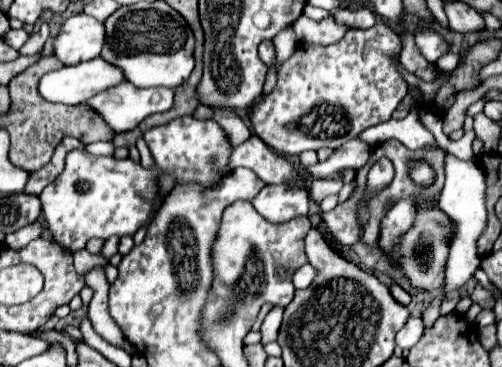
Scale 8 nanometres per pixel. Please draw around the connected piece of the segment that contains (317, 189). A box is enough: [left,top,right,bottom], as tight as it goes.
[310,176,344,202]

